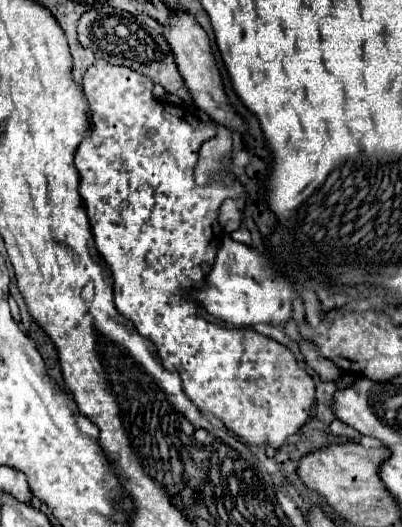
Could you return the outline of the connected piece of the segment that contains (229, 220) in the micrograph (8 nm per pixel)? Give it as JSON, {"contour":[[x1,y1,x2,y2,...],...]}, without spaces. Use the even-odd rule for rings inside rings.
{"contour":[[225,200,225,202,221,204,219,224,223,226,223,230,225,230,227,234,239,228,239,224,241,224,241,212,239,212,239,208,237,208,237,204,235,204,233,200]]}

